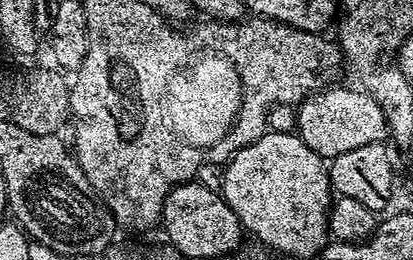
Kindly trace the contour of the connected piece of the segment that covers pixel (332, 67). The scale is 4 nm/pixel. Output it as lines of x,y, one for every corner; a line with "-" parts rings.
251,17
246,21
231,21
231,39
247,39
247,43
235,43
235,51
243,55
239,59
237,73
243,82
243,104
235,123
227,130
221,150
227,157
253,145
266,135
267,115
278,103
298,105
317,91
334,84
345,55
334,42
322,34
302,31
288,23
276,23
273,19

